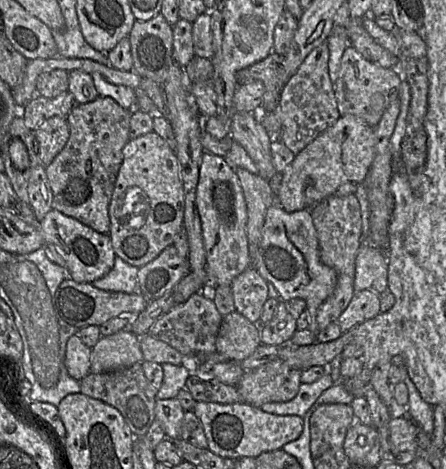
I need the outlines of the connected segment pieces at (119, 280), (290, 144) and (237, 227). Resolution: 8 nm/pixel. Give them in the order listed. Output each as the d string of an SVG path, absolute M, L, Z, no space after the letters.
M116 256L112 269L104 277L91 284L98 289L113 292L136 293L138 291L138 269Z
M323 42L305 58L296 73L288 79L281 93L277 107L278 119L281 122L278 140L295 155L340 118L334 84L329 78L328 61L329 49L327 42Z
M205 152L200 166L196 205L201 219L206 252L206 284L231 285L235 277L251 266L247 238L247 205L236 169L224 157Z

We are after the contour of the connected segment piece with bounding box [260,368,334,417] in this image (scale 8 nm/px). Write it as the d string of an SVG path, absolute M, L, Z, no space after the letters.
M327 372L313 383L301 383L297 395L288 402L269 402L260 408L276 415L297 415L303 417L312 408L319 396L334 385L331 374Z

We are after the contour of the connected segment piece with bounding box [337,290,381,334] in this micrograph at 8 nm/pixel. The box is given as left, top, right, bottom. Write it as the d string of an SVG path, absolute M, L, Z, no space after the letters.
M372 290L355 292L349 305L337 321L342 334L377 316L380 313L380 304L381 295Z

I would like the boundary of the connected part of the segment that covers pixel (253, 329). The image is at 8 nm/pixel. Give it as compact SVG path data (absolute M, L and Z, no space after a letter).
M236 311L223 317L216 338L216 352L226 356L229 361L240 362L248 358L261 344L260 323L252 323Z

